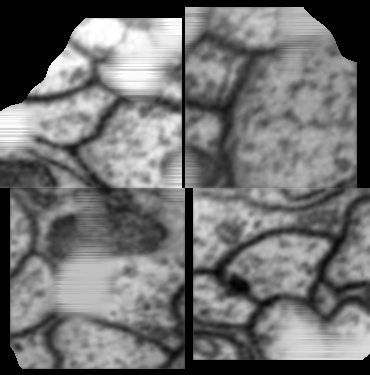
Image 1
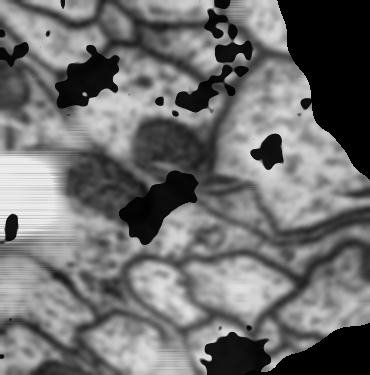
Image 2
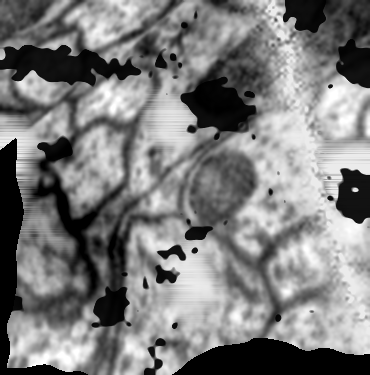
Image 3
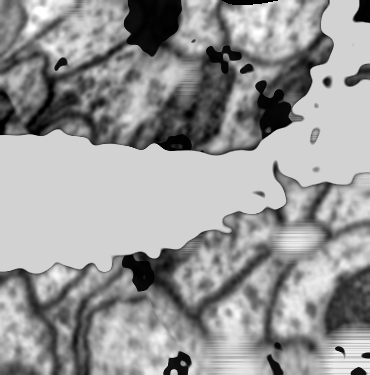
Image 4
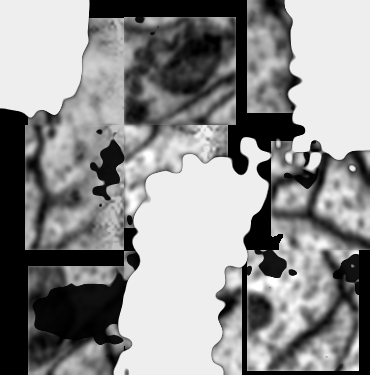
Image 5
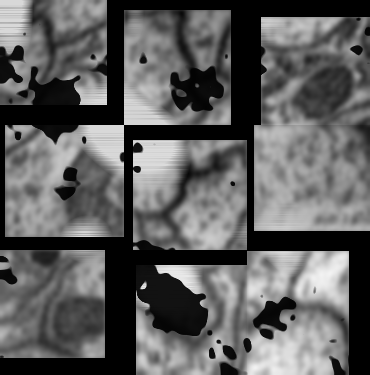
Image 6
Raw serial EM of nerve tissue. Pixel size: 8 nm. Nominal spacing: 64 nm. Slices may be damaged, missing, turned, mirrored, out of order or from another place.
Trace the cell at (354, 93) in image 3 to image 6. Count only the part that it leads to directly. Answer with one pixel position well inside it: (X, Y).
(206, 24)

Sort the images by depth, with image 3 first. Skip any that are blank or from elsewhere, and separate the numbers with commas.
3, 2, 4, 1, 5, 6

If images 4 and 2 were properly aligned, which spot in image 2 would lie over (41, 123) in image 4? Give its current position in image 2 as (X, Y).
(141, 311)

